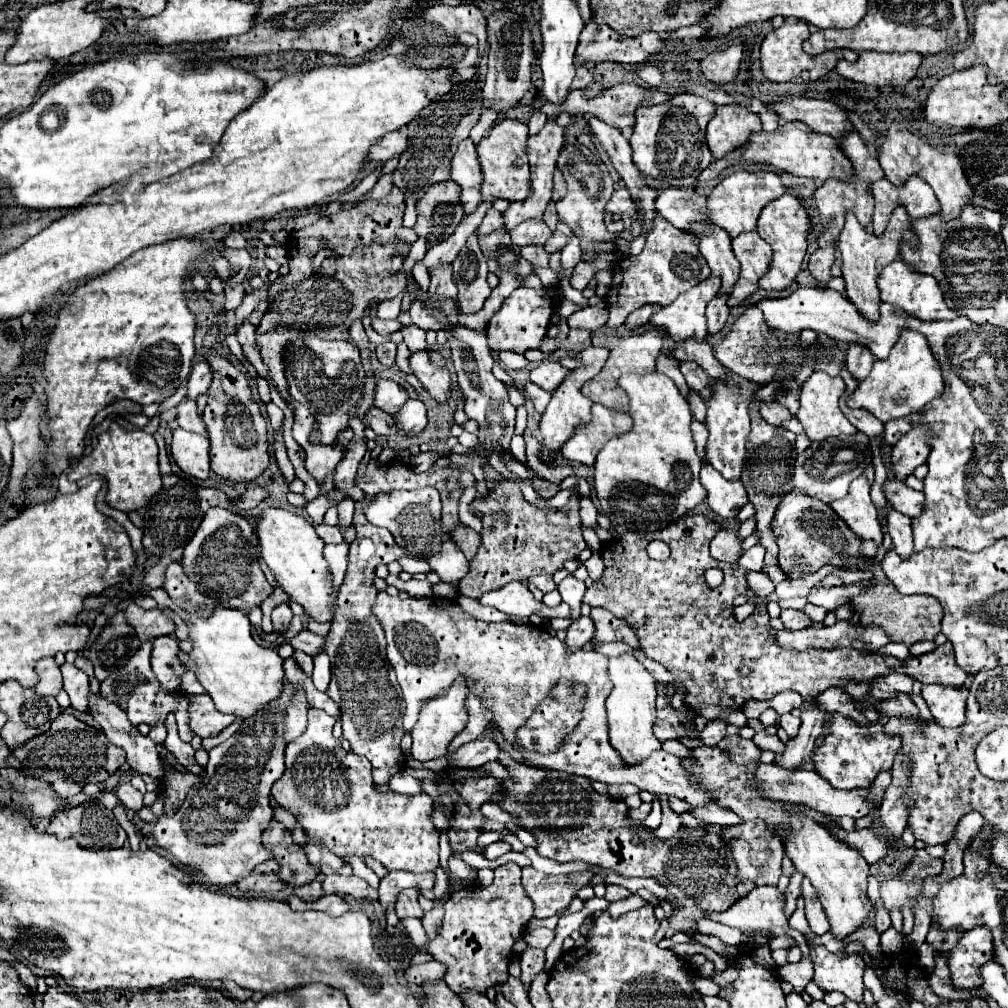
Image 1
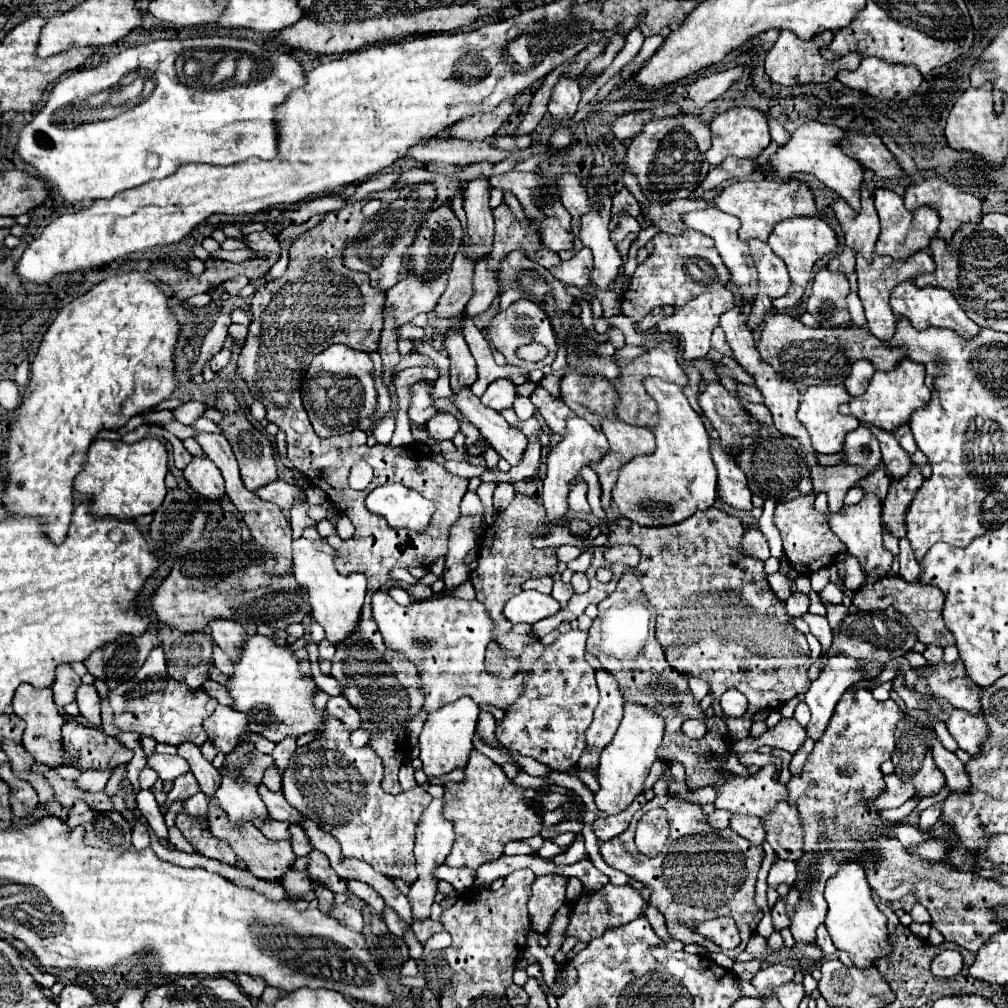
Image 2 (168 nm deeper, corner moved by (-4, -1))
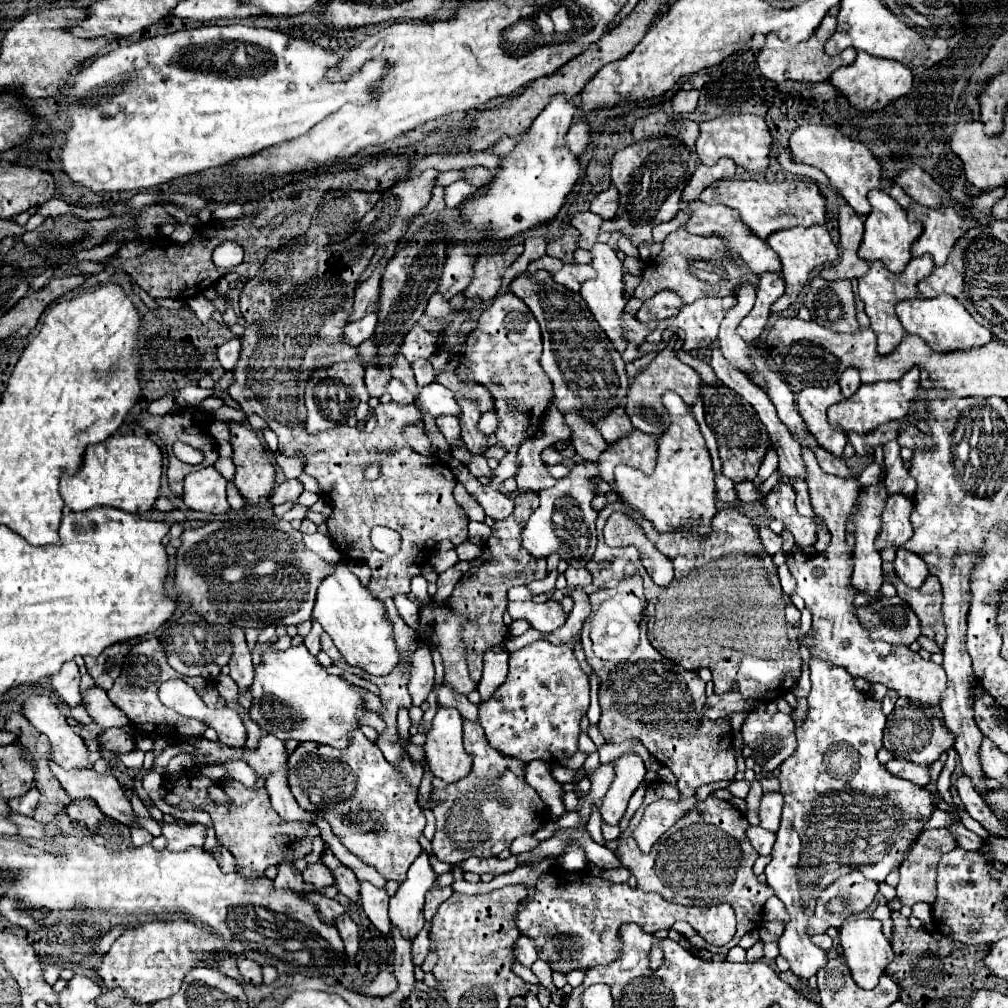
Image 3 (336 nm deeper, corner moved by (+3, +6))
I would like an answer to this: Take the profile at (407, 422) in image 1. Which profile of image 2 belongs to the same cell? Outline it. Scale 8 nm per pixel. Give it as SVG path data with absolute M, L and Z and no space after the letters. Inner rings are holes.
M438 413L426 423L426 431L434 439L452 439L458 429L460 429L460 425L450 413Z

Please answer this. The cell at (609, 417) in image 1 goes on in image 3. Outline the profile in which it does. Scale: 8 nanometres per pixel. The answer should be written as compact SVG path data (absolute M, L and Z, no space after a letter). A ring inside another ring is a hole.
M631 432L627 438L619 440L617 444L609 446L601 456L599 456L599 480L613 484L615 480L615 466L627 464L633 468L639 468L641 472L649 474L653 472L657 464L657 438L643 434L643 432Z

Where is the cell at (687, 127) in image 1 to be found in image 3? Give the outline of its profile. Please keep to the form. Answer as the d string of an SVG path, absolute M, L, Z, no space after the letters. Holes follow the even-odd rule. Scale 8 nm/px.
M675 138L645 140L617 152L611 162L611 184L619 190L619 210L611 222L609 232L621 232L633 246L653 242L653 226L669 222L679 212L681 192L697 168L697 154L685 148Z

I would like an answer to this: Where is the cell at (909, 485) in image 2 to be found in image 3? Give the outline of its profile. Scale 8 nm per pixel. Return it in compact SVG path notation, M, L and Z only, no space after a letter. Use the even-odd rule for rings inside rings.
M893 494L887 500L887 506L883 510L883 530L877 536L875 544L877 550L885 550L889 546L901 548L909 536L913 534L909 516L913 510L913 500L903 494Z

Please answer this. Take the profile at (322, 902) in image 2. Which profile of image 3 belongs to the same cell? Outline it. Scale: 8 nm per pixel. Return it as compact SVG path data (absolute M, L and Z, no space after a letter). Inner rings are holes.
M313 892L313 894L307 894L307 896L309 896L311 904L317 906L317 912L321 916L321 920L325 920L327 924L335 924L337 916L345 914L345 908L337 900L331 900L321 892Z

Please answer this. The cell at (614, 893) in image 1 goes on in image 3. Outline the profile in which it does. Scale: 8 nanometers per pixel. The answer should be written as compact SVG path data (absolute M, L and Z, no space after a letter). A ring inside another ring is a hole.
M555 866L537 880L533 898L529 902L519 902L517 908L519 932L535 940L539 960L563 974L613 962L621 952L619 928L623 924L637 924L645 932L655 934L659 930L669 930L677 920L689 922L693 930L713 946L725 946L735 936L735 912L729 904L679 906L663 900L657 892L633 890L629 884L615 884L585 870L567 872Z

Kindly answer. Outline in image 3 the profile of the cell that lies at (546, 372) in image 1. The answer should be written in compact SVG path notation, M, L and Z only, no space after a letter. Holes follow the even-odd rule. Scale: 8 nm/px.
M619 406L615 408L607 418L603 418L597 426L597 430L601 432L601 436L609 442L615 444L617 440L621 440L621 436L629 436L629 432L633 432L633 424L629 420L629 416L625 414L625 408Z

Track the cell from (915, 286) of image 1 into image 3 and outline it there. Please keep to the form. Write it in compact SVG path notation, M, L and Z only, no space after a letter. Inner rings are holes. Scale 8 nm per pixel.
M939 296L933 300L927 298L915 298L915 300L905 300L897 304L897 316L907 330L907 334L915 334L929 344L935 352L957 352L957 350L973 350L989 344L993 340L993 334L975 322L975 318L965 310L965 306L953 298L953 296Z

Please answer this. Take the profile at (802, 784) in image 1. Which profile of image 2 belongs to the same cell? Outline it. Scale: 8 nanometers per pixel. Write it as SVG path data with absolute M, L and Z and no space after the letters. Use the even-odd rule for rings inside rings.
M886 775L886 791L880 793L876 799L868 799L864 801L864 805L872 811L882 811L882 809L892 809L892 807L900 807L902 803L906 803L910 797L914 795L912 785L902 783L898 775Z

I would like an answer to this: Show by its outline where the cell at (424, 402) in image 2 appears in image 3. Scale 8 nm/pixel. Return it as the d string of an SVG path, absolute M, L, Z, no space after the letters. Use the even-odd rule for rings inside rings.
M433 382L429 386L423 386L419 390L419 406L425 408L435 418L437 416L447 416L447 414L461 416L457 396L449 388L445 388L437 382Z

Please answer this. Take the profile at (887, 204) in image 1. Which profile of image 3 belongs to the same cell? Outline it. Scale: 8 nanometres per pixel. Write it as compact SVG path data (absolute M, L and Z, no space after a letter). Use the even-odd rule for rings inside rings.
M871 190L869 192L869 202L873 206L873 210L865 220L865 236L861 240L859 256L865 262L879 260L893 274L903 272L905 264L911 260L911 252L909 252L911 244L917 240L923 226L919 222L909 222L907 212L885 190Z

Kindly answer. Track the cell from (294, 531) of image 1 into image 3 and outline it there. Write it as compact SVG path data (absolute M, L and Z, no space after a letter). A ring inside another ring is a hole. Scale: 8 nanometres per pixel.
M337 564L335 572L321 582L313 608L313 620L317 620L333 638L349 666L357 666L375 676L385 676L399 664L393 624L387 616L385 604L361 586L359 578L351 574L347 564Z

